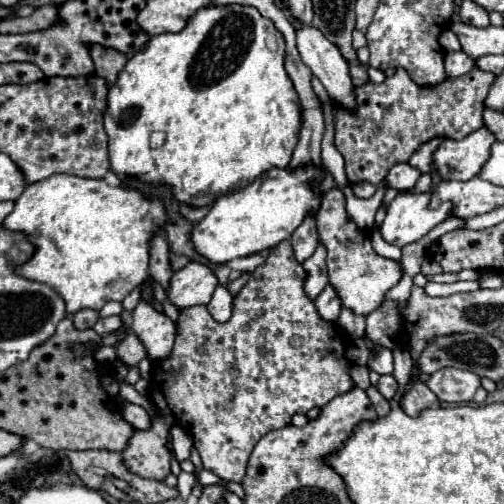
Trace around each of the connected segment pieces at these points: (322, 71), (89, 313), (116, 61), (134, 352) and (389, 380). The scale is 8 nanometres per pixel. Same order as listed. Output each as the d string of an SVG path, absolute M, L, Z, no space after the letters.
M287 13L287 19L289 19L289 23L293 25L293 29L297 33L297 49L299 49L299 55L301 55L303 63L311 69L311 73L315 77L321 79L321 83L327 89L331 99L335 99L341 107L353 109L355 107L355 95L353 95L353 83L351 83L351 77L349 77L349 63L343 59L341 51L317 27L303 25L303 23L299 23L299 19L291 17L289 13Z
M81 309L79 313L73 315L73 323L79 331L85 331L85 329L93 329L93 325L97 323L99 319L99 313L93 311L93 309Z
M93 45L91 47L91 57L95 63L95 75L107 79L109 85L113 85L117 81L119 71L125 67L127 57L115 49L105 49L101 45Z
M127 333L127 335L119 341L119 345L117 345L117 357L119 357L125 365L135 367L141 359L147 357L147 353L145 353L145 347L141 345L141 341L137 339L137 335L135 335L135 333Z
M381 375L381 379L379 379L379 383L377 383L377 389L379 389L379 393L387 399L387 401L391 401L393 397L395 397L395 393L397 393L397 381L395 381L395 377L393 375Z

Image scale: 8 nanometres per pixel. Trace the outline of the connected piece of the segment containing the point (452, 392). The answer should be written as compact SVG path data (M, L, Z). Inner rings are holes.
M445 367L435 371L427 380L426 385L441 402L460 404L473 399L475 391L481 385L481 379L471 371Z

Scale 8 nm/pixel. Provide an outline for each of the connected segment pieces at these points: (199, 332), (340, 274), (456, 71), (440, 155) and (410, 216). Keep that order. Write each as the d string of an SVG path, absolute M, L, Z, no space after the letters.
M281 241L251 273L243 291L233 297L233 315L227 323L213 321L207 307L181 309L171 357L153 363L147 395L155 403L157 413L151 419L151 429L135 431L123 451L125 463L133 473L163 481L171 473L171 451L165 445L167 433L173 425L181 425L193 435L207 471L213 471L225 481L241 483L247 459L263 435L289 425L295 413L307 413L313 407L323 407L333 397L353 389L353 379L349 377L351 363L345 357L345 351L353 341L347 335L337 333L333 323L319 317L313 301L303 291L303 281L305 269L297 263L289 241Z
M333 187L321 197L321 205L317 211L317 231L319 231L319 241L327 247L329 285L337 291L341 305L351 309L355 315L363 317L379 309L385 293L399 283L403 273L395 261L377 255L371 247L369 235L365 231L359 231L355 223L347 217L345 195L339 187Z
M449 51L445 55L445 71L447 71L447 77L451 79L469 73L473 67L475 67L475 61L467 57L463 51Z
M481 127L461 141L443 139L433 153L433 165L437 175L443 181L473 179L481 171L483 163L489 159L493 141L495 135L487 127Z
M429 193L423 195L397 195L387 207L381 235L387 243L405 247L419 241L435 225L445 221L451 211L451 203L443 203L439 209L429 209Z

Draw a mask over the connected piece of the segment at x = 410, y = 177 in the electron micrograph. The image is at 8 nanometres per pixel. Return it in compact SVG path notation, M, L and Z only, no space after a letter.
M399 163L399 165L395 165L395 167L387 173L387 177L385 177L383 181L385 181L385 185L387 185L389 189L405 191L405 189L411 189L411 187L417 183L419 177L421 177L421 173L419 173L415 167L411 167L409 163Z

